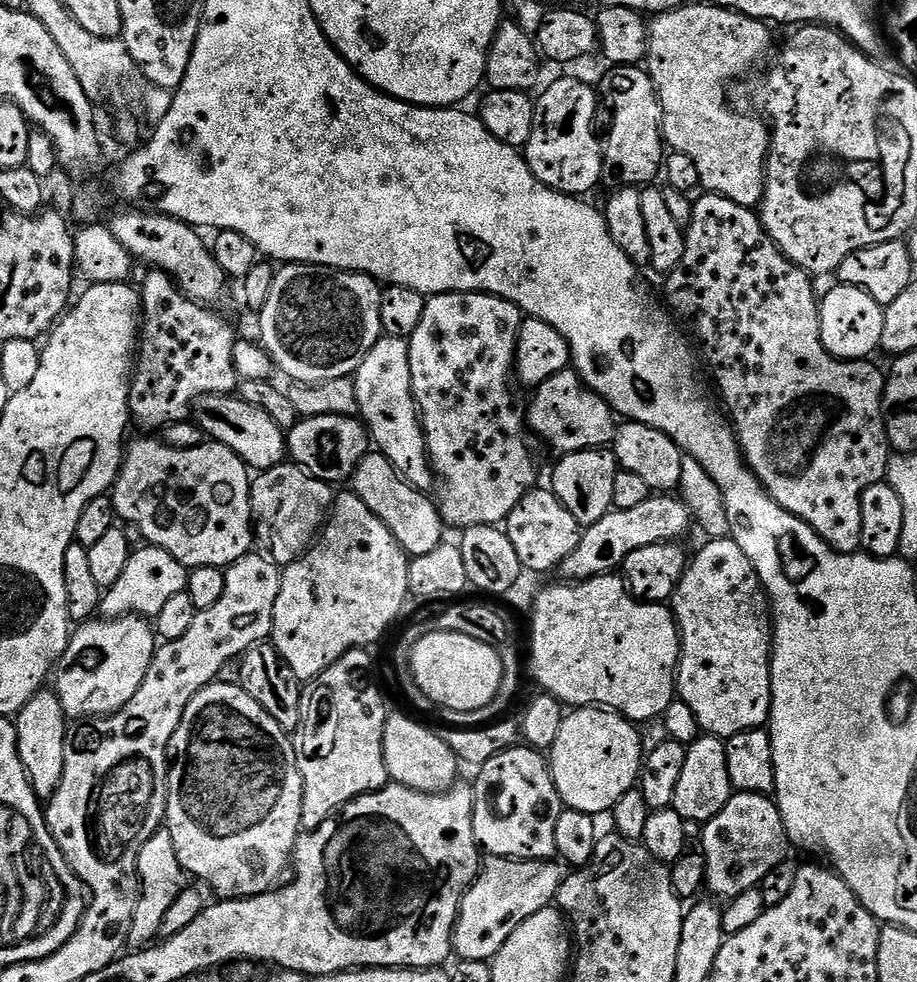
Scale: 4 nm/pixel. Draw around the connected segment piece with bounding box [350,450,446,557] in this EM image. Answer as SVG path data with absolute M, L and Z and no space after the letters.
M372 450L362 458L362 462L356 467L356 472L350 481L351 491L356 493L378 518L394 534L394 538L408 553L409 557L430 554L445 539L446 525L440 516L437 501L432 500L421 489L407 484L394 470L394 466L381 452Z

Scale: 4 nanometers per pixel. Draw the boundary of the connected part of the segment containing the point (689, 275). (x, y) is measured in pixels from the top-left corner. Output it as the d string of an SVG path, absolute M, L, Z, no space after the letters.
M704 194L701 197L701 200L697 199L692 206L692 220L688 223L684 238L686 254L682 254L680 265L667 273L665 279L668 280L664 284L664 292L668 295L667 307L677 317L680 315L688 323L687 331L693 337L696 335L704 343L703 363L707 371L708 368L712 371L711 379L714 384L714 379L716 379L715 387L718 389L719 399L730 417L732 427L736 430L740 450L744 454L744 459L748 461L748 467L759 478L760 484L772 496L772 500L778 502L778 506L782 506L790 514L802 518L802 522L809 524L835 552L859 553L862 542L860 499L866 489L881 483L888 475L890 445L884 425L885 373L879 372L868 360L840 360L826 350L820 329L820 300L818 292L816 296L815 290L812 289L813 277L803 272L790 258L784 256L780 248L768 236L764 225L760 223L759 215L753 209L743 208L738 206L738 202L725 200L715 194Z

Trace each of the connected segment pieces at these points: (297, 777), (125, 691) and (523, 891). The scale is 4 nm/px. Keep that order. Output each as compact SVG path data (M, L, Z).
M213 682L207 684L198 694L194 694L194 698L190 702L190 706L186 706L186 714L182 714L182 722L178 726L178 730L174 730L172 735L172 743L170 745L170 763L168 765L168 811L166 813L166 830L170 834L170 838L174 838L174 850L178 854L178 862L180 867L184 869L189 877L197 876L200 880L205 880L220 898L247 898L249 896L257 896L263 892L270 892L273 888L281 883L280 875L289 871L292 863L292 853L296 851L296 841L302 835L302 798L304 797L304 783L302 782L302 774L296 765L296 750L293 741L290 739L289 733L282 730L282 726L278 726L278 722L274 722L274 718L270 718L270 714L266 714L266 710L262 710L262 706L258 706L258 702L254 702L254 698L250 698L250 694L246 694L239 683L220 684L221 682Z
M142 616L93 618L71 633L64 656L54 669L54 691L69 721L111 716L142 686L158 647L153 625Z
M503 856L485 859L479 876L460 904L460 916L452 932L452 946L455 955L460 960L491 961L492 957L498 954L498 950L502 950L506 938L510 938L510 934L514 934L514 930L518 930L518 926L522 926L526 918L538 914L538 910L549 907L555 901L560 883L565 878L565 873L560 872L559 867L561 868L559 863L547 860L510 860Z

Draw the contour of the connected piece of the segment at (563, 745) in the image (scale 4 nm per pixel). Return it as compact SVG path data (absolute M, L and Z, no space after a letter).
M599 706L569 711L550 749L550 767L561 805L579 812L611 813L622 794L637 787L641 763L639 727L619 712Z

